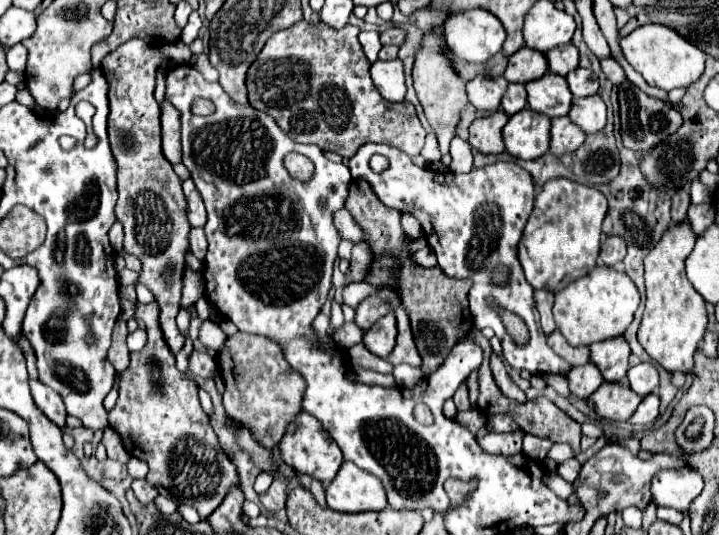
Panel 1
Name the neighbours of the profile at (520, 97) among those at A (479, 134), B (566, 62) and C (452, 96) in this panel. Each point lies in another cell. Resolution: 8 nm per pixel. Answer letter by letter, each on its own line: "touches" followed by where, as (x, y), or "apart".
A: touches (504, 112)
B: apart
C: apart

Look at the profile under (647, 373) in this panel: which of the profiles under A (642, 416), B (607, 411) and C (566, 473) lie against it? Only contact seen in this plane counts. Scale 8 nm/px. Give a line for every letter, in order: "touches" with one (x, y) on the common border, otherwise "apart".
A: touches (649, 393)
B: touches (633, 389)
C: apart

